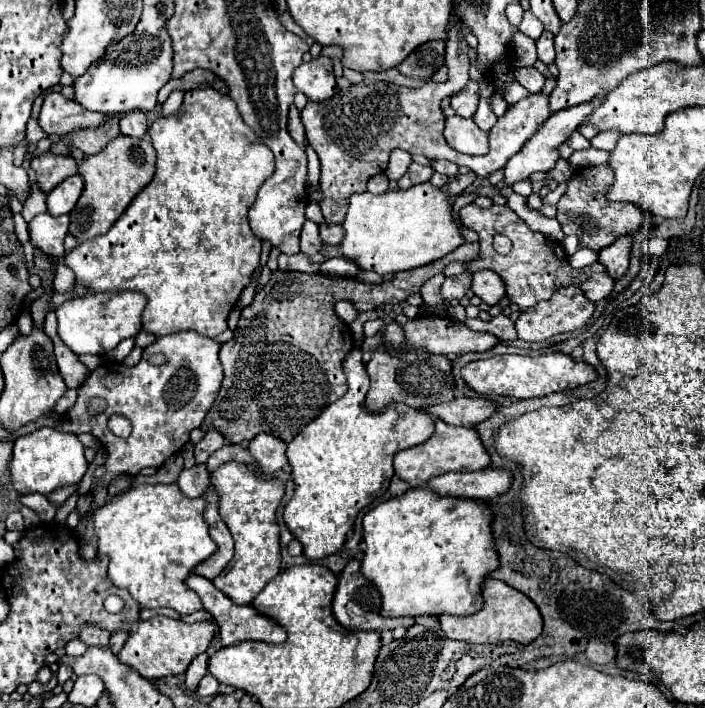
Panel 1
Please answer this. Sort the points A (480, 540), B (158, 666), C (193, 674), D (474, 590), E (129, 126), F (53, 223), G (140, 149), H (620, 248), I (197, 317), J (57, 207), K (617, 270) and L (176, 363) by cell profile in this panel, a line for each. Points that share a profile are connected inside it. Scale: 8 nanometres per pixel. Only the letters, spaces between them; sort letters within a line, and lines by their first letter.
A D
B
C
E
F
G
H K
I
J
L

